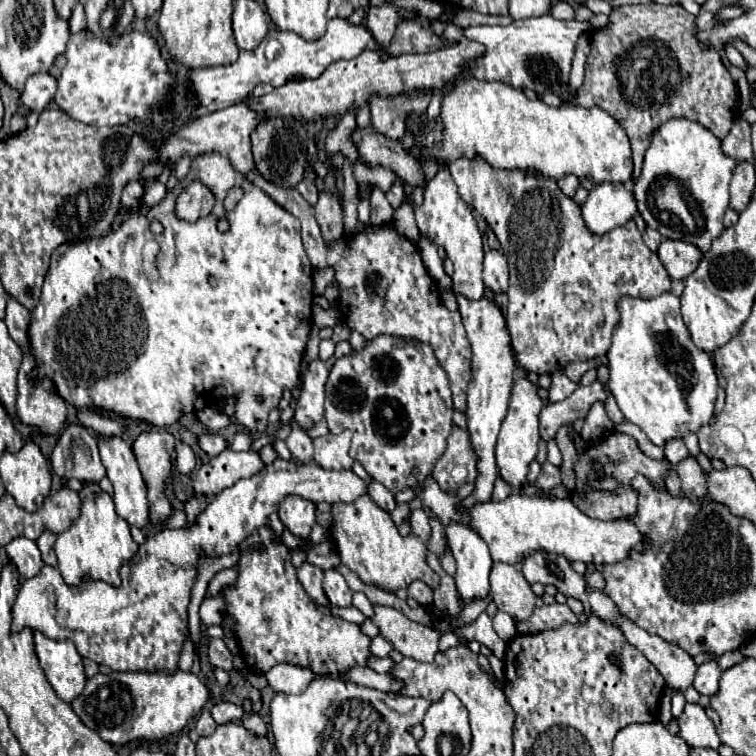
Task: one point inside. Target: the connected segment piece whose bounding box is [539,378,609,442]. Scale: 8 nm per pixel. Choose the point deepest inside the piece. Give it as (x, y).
(553, 416)

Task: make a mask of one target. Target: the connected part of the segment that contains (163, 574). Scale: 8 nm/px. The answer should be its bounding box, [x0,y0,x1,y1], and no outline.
[11,460,367,674]

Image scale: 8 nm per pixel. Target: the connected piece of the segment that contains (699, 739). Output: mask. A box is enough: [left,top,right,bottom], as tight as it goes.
[679,704,721,748]

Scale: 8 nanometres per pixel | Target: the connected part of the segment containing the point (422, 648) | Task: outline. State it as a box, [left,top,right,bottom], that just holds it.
[373,606,441,662]

